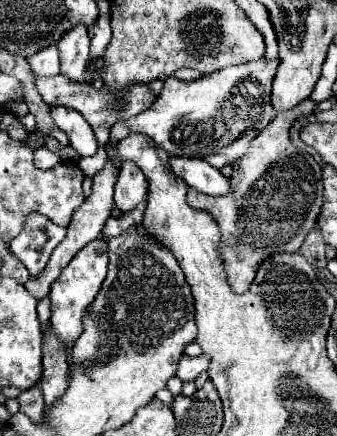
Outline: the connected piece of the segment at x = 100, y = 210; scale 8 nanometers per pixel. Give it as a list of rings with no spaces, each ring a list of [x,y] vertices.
[[[107,159],[105,167],[95,173],[93,177],[93,189],[91,189],[91,195],[85,197],[83,205],[73,213],[73,219],[67,227],[67,237],[55,247],[47,267],[37,275],[37,277],[31,277],[27,283],[25,283],[25,289],[35,297],[35,299],[43,299],[49,295],[49,289],[51,289],[51,283],[59,277],[59,273],[63,271],[63,267],[67,267],[67,263],[75,257],[75,253],[79,249],[83,249],[89,241],[97,239],[101,235],[101,229],[107,221],[107,217],[111,215],[111,209],[113,209],[113,187],[117,183],[117,177],[119,177],[119,171],[121,171],[121,159]]]

